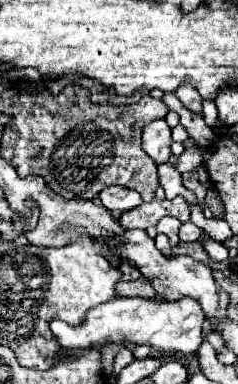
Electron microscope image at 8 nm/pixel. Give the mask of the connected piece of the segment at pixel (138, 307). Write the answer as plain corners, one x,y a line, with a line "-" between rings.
114,298
106,304
100,304
98,308
92,308
82,322
82,326
74,328
62,320
52,320
50,330
56,336
58,344
64,348
92,348
94,344
114,344
114,342
126,342
126,344
150,344
158,350
164,352
184,352
184,354
194,354
198,346
204,342
202,330
204,330
204,312
200,304
194,298
182,298
182,300
156,300
156,298

